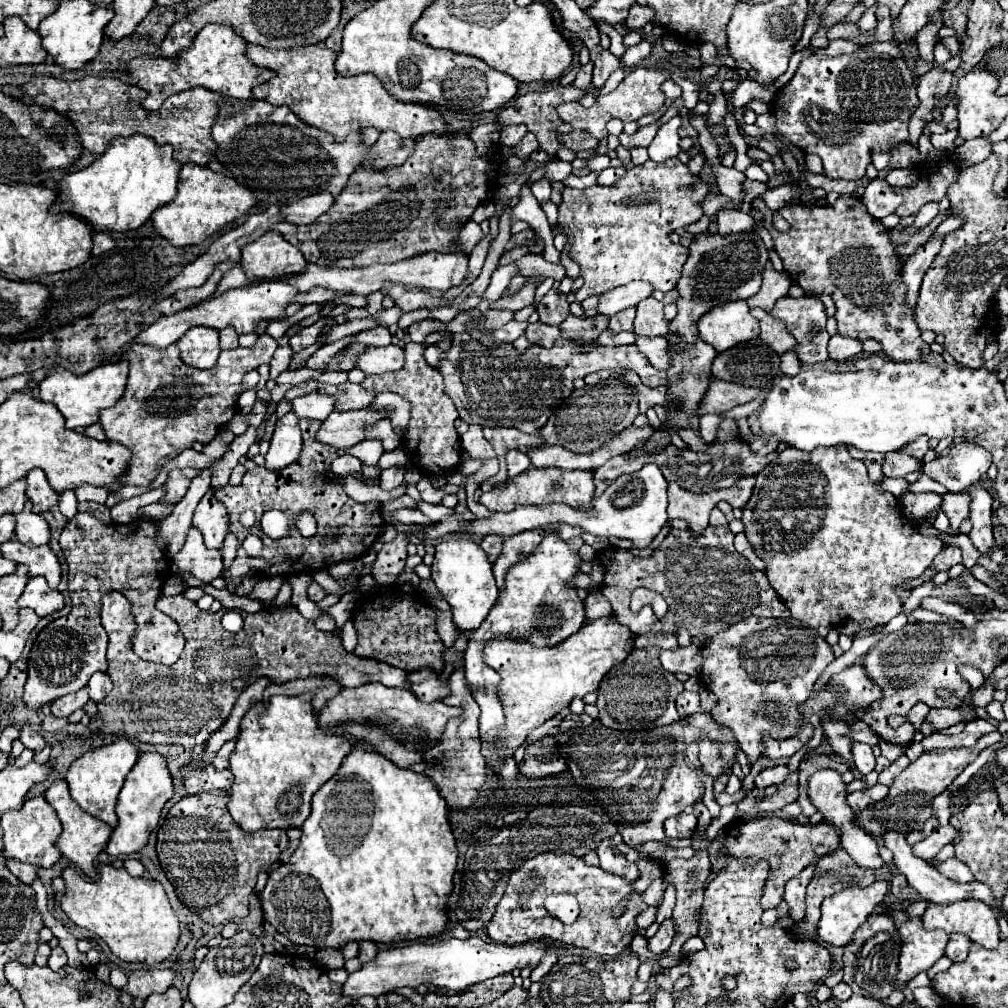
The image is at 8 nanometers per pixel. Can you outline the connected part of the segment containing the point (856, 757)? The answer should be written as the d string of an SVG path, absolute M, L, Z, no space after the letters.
M854 742L852 744L852 760L854 760L856 768L862 774L872 772L874 770L874 764L876 764L876 758L872 754L872 748L868 744L862 744L862 742Z

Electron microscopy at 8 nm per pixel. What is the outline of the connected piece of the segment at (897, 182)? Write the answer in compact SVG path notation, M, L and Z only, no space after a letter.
M892 170L886 176L886 182L890 186L910 186L914 182L914 172L912 170Z

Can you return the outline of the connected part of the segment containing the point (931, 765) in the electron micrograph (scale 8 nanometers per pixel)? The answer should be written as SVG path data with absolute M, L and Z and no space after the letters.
M996 730L996 732L990 732L986 736L982 736L972 748L954 748L954 750L932 750L932 752L924 752L916 762L908 764L892 782L890 786L890 792L884 800L880 802L872 802L870 806L866 806L864 810L860 810L856 814L856 824L870 836L874 838L882 838L886 832L894 830L894 832L900 832L900 834L910 834L914 832L918 826L922 826L920 822L916 822L914 818L920 816L920 818L928 818L932 816L932 800L934 796L938 796L942 790L946 790L952 780L972 762L976 760L976 756L992 746L994 742L1000 742L1004 740L1004 736Z

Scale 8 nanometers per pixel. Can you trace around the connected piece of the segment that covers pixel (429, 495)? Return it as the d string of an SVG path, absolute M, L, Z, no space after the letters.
M422 476L421 479L416 484L421 498L427 503L437 505L441 502L441 498L446 494L458 494L458 488L464 488L466 482L470 480L472 476L464 476L462 480L462 486L454 486L454 484L446 484L442 488L434 488L429 481L427 481L426 476Z

